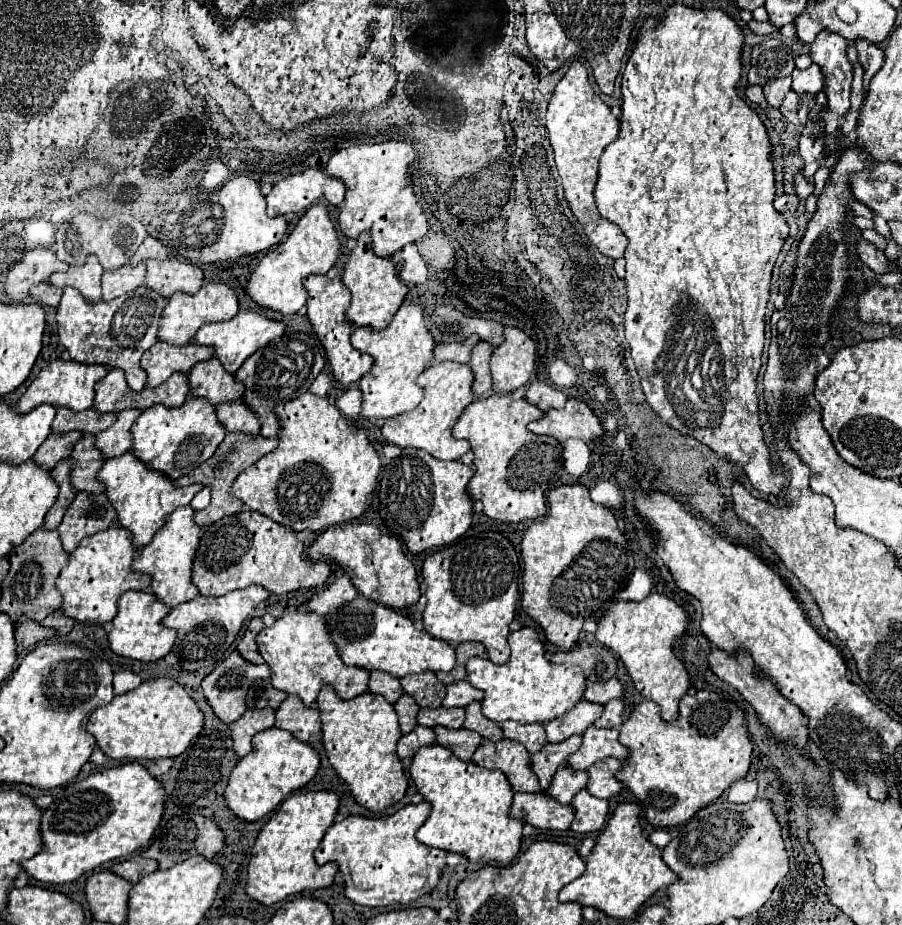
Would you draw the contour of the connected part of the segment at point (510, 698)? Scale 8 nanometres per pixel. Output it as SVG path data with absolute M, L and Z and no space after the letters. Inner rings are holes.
M521 628L511 632L509 644L511 658L507 664L493 664L489 658L481 656L469 658L467 662L467 682L485 692L485 698L481 700L483 714L495 722L517 720L521 724L547 724L553 718L559 718L565 712L573 710L587 688L583 668L573 664L549 662L545 658L545 648L535 628Z

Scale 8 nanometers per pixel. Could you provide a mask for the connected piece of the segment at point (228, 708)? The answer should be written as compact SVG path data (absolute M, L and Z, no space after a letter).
M233 650L221 664L217 664L217 668L207 674L201 682L203 694L209 700L213 712L217 714L217 718L221 718L225 724L235 722L237 718L241 718L241 714L247 710L247 690L253 682L269 678L269 666L267 664L251 664L245 658L241 658L241 654L237 650Z

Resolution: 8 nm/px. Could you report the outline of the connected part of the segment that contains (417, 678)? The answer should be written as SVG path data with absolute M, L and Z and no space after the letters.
M435 672L409 674L401 678L401 686L409 696L415 698L419 706L425 706L425 708L439 708L447 690L447 686L437 680Z

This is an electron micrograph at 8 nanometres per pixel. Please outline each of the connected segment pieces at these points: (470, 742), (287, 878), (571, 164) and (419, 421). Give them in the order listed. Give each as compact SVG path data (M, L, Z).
M437 726L433 730L437 734L437 744L451 748L457 754L457 758L461 758L461 760L469 760L473 756L473 752L477 750L479 742L483 740L481 734L467 730L467 728L449 730L445 726Z
M331 790L293 794L277 808L273 818L259 832L257 842L251 850L251 860L247 868L247 894L253 900L269 906L285 900L291 894L323 888L333 882L339 870L337 862L317 866L313 854L327 828L333 824L337 808L339 798Z
M573 60L567 74L559 80L559 84L553 90L553 96L549 100L547 108L547 132L549 142L555 152L555 162L559 168L559 176L563 180L565 198L581 222L587 238L609 258L617 260L623 256L627 248L627 238L619 226L605 220L595 204L595 182L597 182L597 164L599 156L605 150L607 144L611 144L619 134L619 120L611 114L611 108L599 98L599 94L593 90L589 82L587 68Z
M441 362L429 366L419 378L419 384L425 388L425 398L415 410L385 420L385 424L381 426L385 440L401 448L427 450L439 460L459 460L471 446L469 440L453 438L453 426L461 416L461 412L465 410L465 406L475 400L473 378L475 376L471 366L461 362Z

